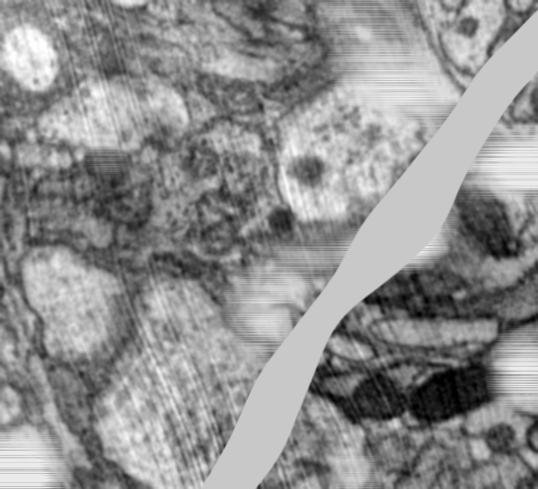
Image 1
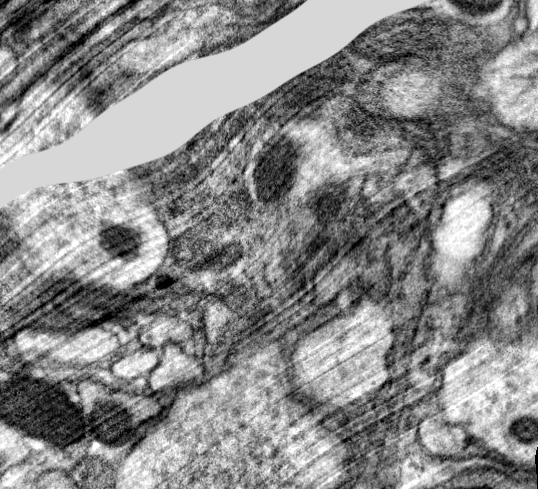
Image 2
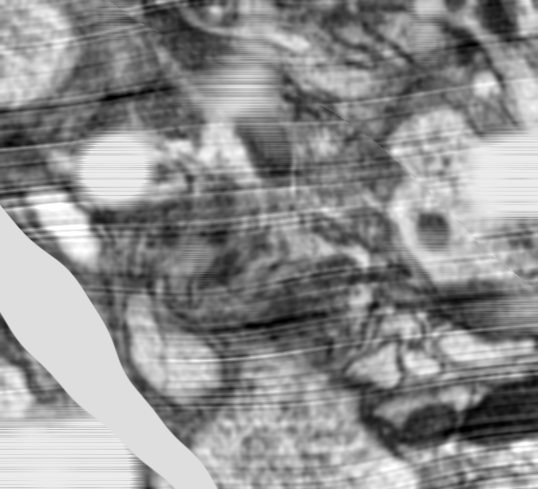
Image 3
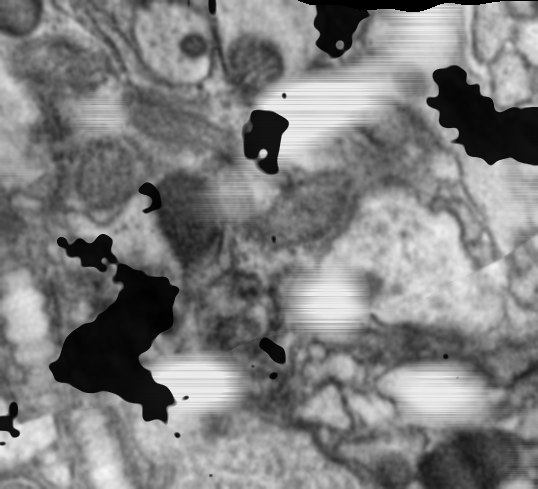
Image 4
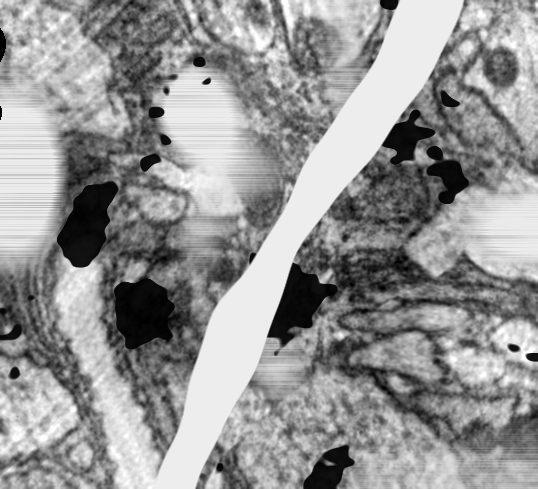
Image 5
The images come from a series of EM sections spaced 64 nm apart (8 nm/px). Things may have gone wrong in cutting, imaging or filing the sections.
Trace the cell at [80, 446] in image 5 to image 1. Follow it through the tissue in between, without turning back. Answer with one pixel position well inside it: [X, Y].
[0, 407]

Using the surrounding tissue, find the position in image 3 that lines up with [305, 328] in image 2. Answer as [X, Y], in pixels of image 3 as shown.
[191, 318]

